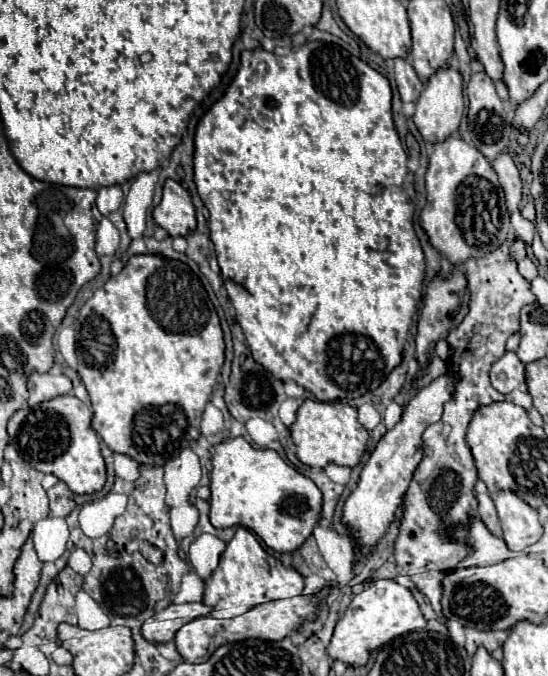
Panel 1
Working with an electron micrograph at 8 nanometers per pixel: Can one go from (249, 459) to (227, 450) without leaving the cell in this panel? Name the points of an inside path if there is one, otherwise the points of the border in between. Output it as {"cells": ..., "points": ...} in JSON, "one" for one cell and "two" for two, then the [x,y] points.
{"cells":"one","points":[[238,453]]}

